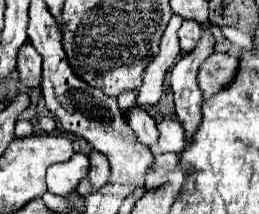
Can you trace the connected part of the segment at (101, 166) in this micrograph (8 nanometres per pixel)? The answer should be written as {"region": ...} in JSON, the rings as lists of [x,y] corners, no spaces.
{"region":[[[92,150],[88,154],[90,158],[90,172],[88,176],[78,184],[78,194],[80,196],[88,196],[90,192],[94,192],[96,188],[100,188],[102,184],[106,184],[106,178],[110,178],[110,168],[108,168],[108,160],[102,152]]]}

